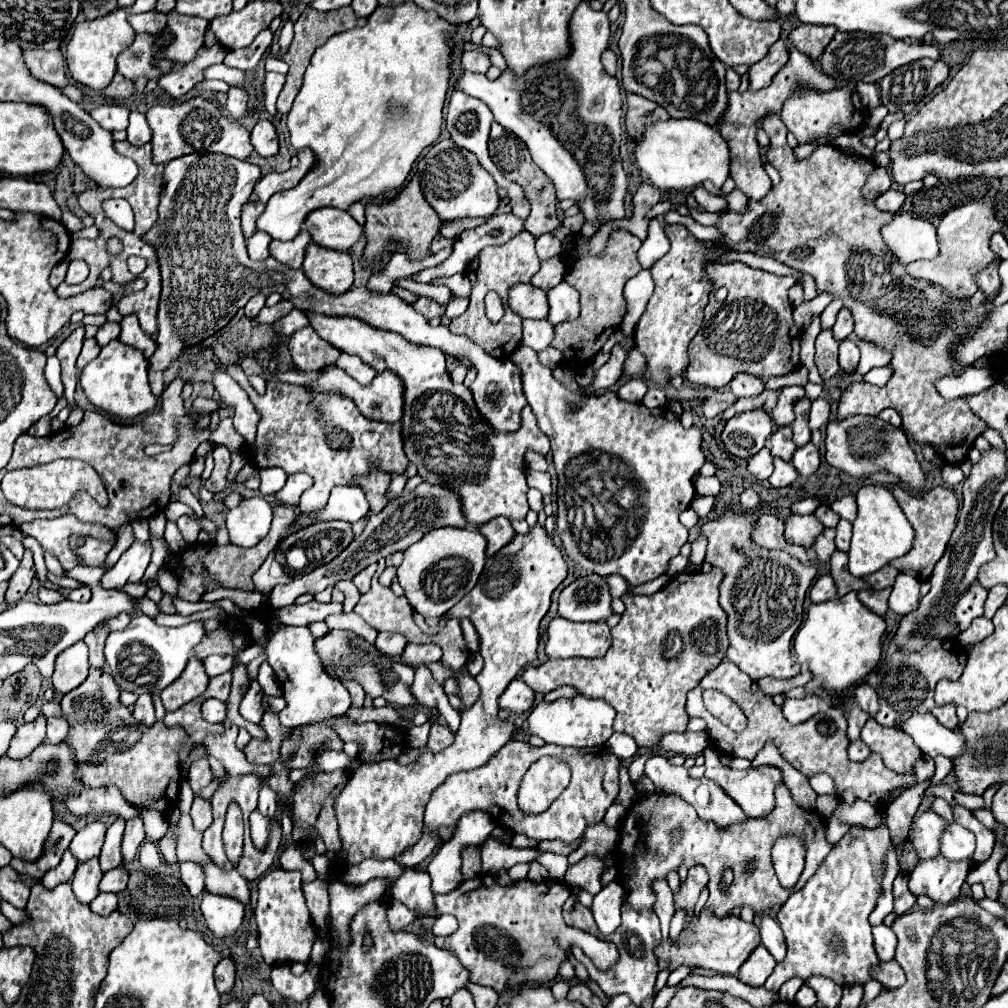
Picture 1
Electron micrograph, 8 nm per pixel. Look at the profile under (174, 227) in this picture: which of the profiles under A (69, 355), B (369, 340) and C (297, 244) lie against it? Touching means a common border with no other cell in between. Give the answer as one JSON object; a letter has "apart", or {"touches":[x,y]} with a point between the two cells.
{"A":"apart","B":{"touches":[378,327]},"C":{"touches":[283,264]}}

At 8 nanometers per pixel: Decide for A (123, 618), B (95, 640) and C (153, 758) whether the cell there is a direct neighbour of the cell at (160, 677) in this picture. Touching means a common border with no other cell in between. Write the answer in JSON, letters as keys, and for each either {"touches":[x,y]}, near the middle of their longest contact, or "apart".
{"A":{"touches":[122,629]},"B":{"touches":[104,649]},"C":{"touches":[113,678]}}

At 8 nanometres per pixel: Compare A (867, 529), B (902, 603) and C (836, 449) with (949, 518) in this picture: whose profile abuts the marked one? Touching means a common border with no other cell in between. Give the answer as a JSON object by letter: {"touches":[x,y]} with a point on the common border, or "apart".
{"A":{"touches":[907,521]},"B":{"touches":[911,575]},"C":{"touches":[912,491]}}

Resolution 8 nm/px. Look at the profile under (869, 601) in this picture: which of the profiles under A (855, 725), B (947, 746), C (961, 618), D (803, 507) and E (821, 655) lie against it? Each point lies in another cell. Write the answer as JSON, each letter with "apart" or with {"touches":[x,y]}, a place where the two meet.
{"A":"apart","B":"apart","C":"apart","D":"apart","E":{"touches":[868,607]}}

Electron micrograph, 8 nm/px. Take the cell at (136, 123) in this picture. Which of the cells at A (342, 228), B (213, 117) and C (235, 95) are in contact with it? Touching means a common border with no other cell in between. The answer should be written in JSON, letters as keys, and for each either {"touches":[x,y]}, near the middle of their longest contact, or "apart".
{"A":"apart","B":{"touches":[149,126]},"C":"apart"}

